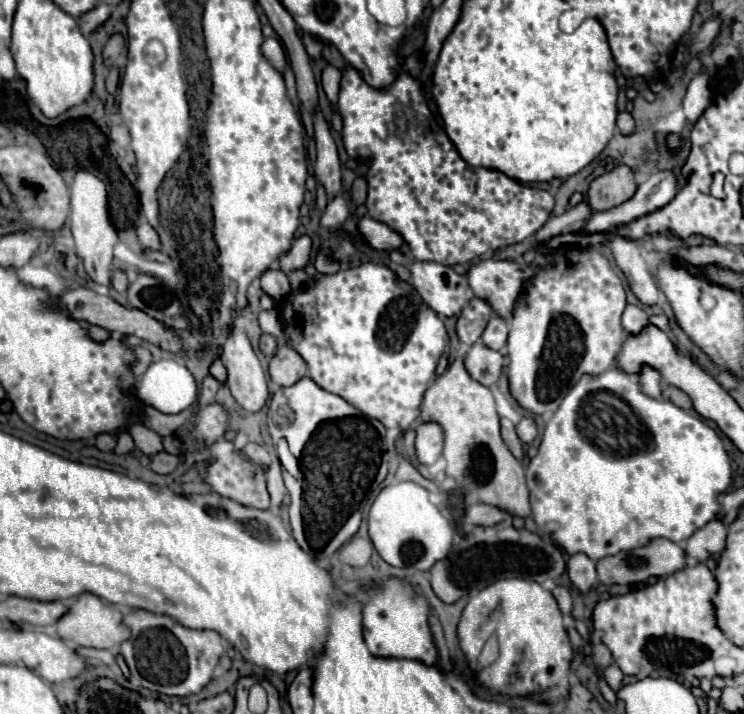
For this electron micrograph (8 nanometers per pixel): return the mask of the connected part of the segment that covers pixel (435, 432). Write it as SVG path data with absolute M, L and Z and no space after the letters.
M421 422L415 428L417 462L433 464L443 452L443 430L435 422Z

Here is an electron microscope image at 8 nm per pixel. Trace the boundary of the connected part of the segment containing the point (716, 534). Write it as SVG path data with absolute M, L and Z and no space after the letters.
M713 520L699 528L685 544L687 556L693 562L707 562L711 556L721 554L727 544L727 526L721 520Z

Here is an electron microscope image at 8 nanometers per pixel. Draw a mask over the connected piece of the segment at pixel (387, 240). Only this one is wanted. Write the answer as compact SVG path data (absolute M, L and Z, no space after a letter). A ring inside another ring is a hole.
M361 218L359 230L365 236L365 240L369 242L369 246L375 250L395 250L395 248L401 248L405 242L403 236L399 236L399 232L395 232L387 224L371 220L371 218Z

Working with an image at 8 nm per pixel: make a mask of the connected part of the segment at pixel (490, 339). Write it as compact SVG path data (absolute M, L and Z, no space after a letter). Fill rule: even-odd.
M493 314L485 332L483 332L483 344L493 348L493 350L503 350L505 344L507 344L507 334L509 334L509 326L507 326L507 320Z

